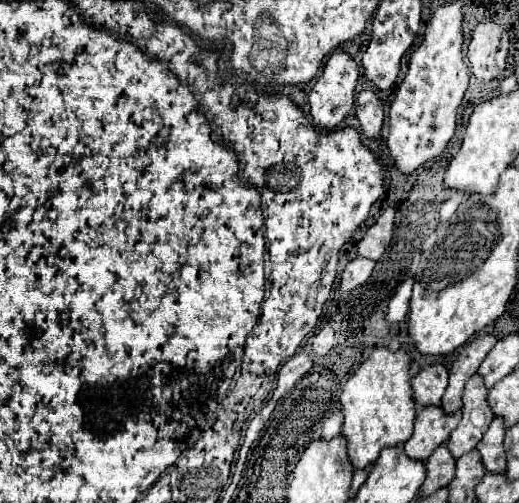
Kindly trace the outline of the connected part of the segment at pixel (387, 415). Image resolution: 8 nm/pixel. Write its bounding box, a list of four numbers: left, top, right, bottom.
[341,346,415,468]

